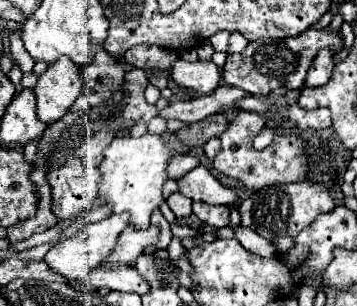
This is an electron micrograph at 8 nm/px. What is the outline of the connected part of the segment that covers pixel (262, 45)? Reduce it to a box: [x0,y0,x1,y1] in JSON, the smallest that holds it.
[223,28,341,98]

